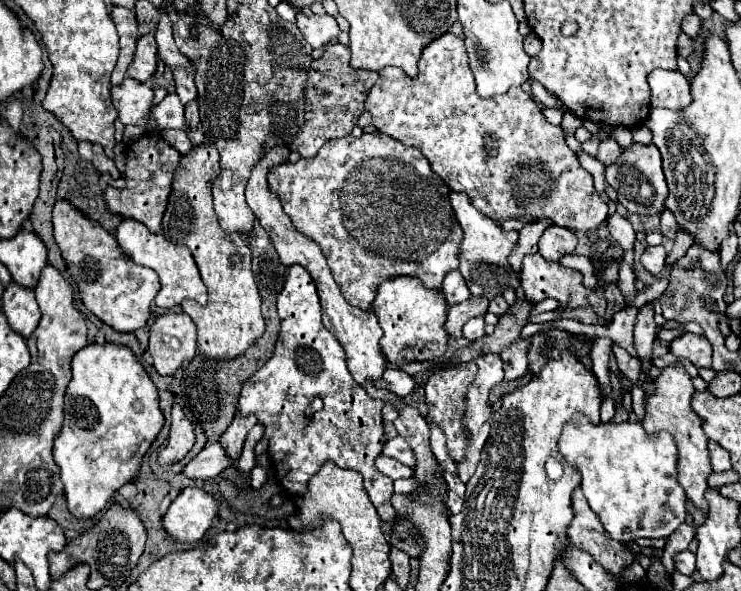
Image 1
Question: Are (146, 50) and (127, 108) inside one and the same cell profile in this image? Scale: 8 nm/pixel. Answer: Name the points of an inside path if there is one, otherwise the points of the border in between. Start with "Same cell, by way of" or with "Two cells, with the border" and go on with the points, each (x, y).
Two cells, with the border (126, 76), (132, 77), (137, 81), (141, 81), (141, 83), (149, 83)

